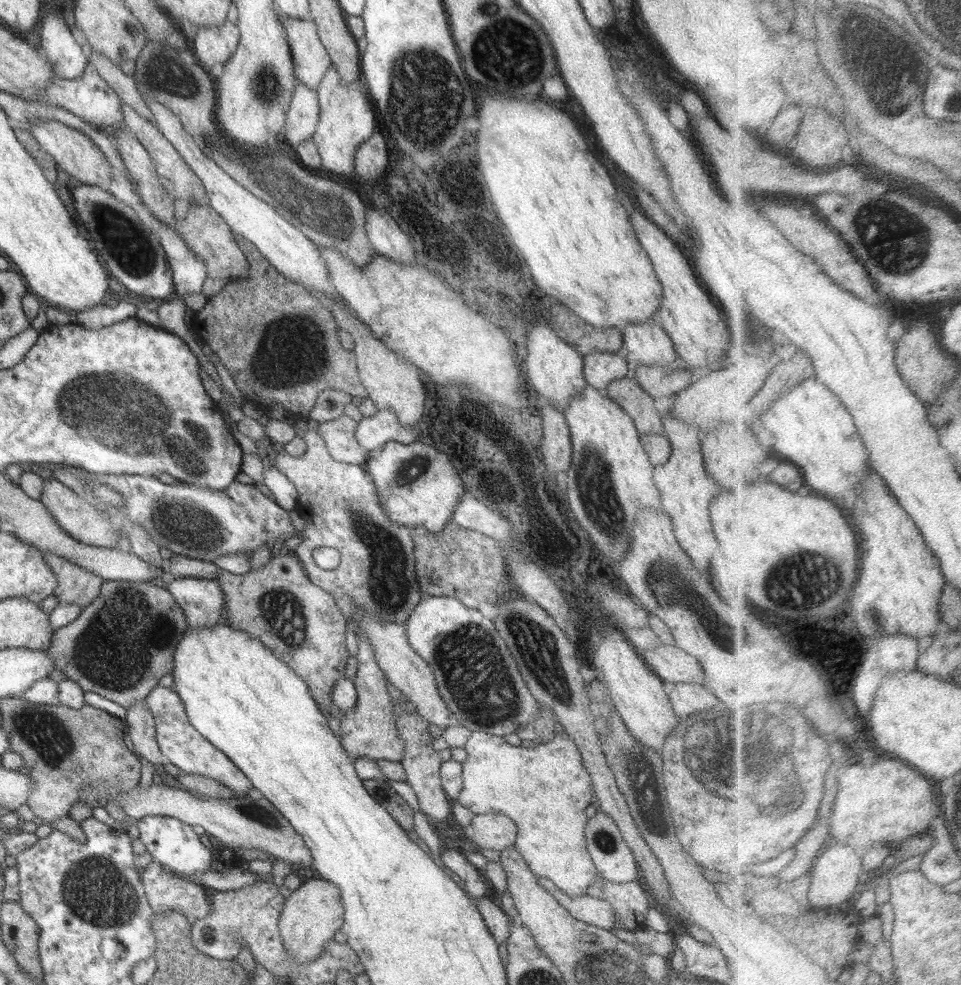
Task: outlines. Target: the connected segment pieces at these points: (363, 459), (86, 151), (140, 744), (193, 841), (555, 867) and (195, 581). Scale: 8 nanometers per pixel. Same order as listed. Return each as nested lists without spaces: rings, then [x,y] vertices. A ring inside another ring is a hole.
[[[344,414],[335,420],[320,423],[317,434],[323,439],[334,460],[364,467],[372,454],[355,438],[358,424]]]
[[[56,119],[38,120],[38,122],[30,123],[27,129],[35,136],[42,148],[54,158],[54,162],[64,172],[68,172],[73,180],[78,180],[82,184],[94,184],[104,190],[112,181],[112,166],[108,164],[106,156],[102,154],[97,143],[83,132],[66,126]]]
[[[138,701],[128,707],[125,722],[129,728],[129,737],[132,739],[133,751],[139,758],[146,758],[154,768],[165,764],[166,759],[160,752],[156,740],[154,713],[146,706],[146,701]]]
[[[145,816],[133,824],[133,832],[146,845],[154,861],[166,866],[170,871],[182,877],[200,877],[211,868],[213,855],[199,840],[192,827],[177,818],[169,816]]]
[[[471,731],[463,746],[467,758],[463,766],[463,787],[458,795],[458,804],[465,806],[476,815],[502,813],[518,824],[518,835],[514,848],[524,858],[532,873],[552,880],[562,892],[570,897],[586,895],[589,886],[599,876],[590,854],[585,848],[585,826],[589,818],[586,807],[595,803],[590,773],[582,762],[580,749],[564,731],[552,740],[534,748],[509,744],[504,737],[485,732]]]
[[[177,577],[167,589],[184,611],[190,628],[212,628],[227,614],[217,579]]]

